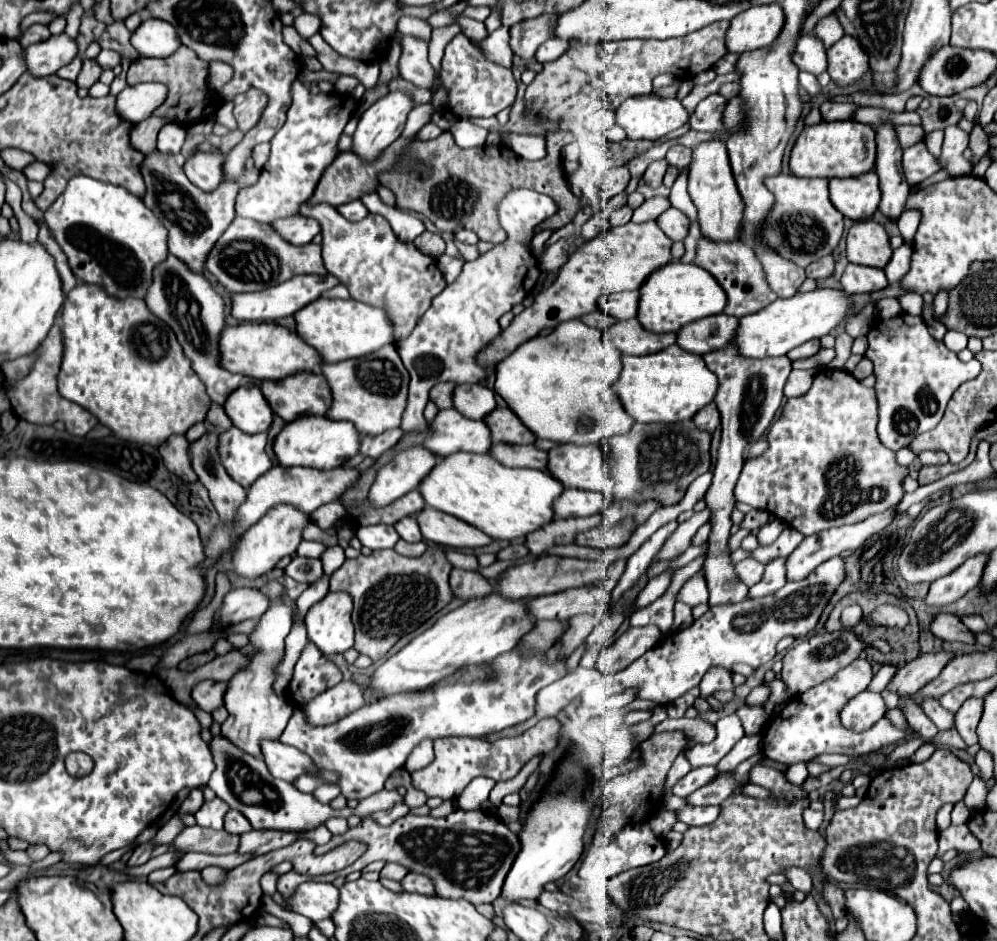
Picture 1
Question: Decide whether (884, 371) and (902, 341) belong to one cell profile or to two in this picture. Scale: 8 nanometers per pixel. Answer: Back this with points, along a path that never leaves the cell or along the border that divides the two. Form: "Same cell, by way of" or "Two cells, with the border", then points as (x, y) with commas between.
Same cell, by way of (895, 356)

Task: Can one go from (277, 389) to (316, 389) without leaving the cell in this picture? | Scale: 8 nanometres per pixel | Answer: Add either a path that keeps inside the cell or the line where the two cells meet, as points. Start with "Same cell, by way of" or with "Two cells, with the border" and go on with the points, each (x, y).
Same cell, by way of (297, 397)

